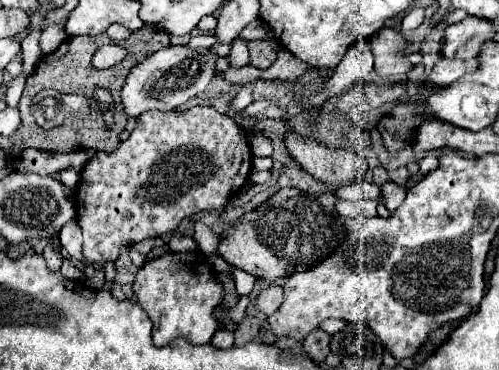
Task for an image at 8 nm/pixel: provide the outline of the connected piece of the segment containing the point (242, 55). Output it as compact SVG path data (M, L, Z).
M235 38L233 40L233 48L231 48L231 54L229 54L229 60L231 60L231 66L233 68L239 68L239 66L245 66L249 62L249 42L243 40L243 38Z

